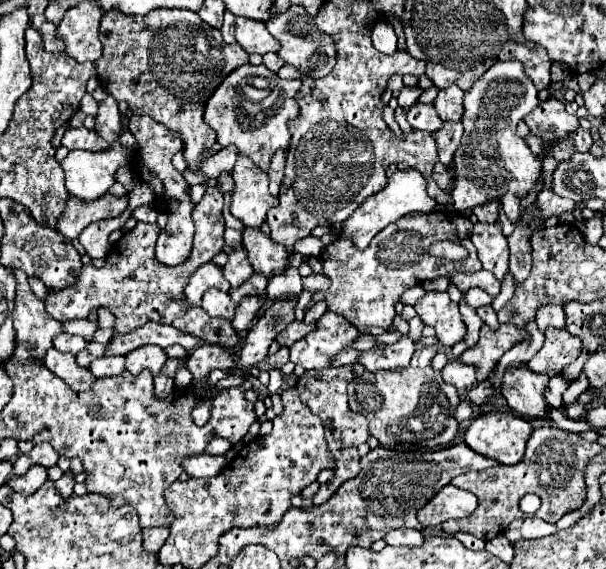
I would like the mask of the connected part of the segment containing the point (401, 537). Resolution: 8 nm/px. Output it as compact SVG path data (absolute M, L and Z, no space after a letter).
M400 528L400 530L390 530L384 536L384 540L390 546L420 546L424 542L424 534L420 530Z

